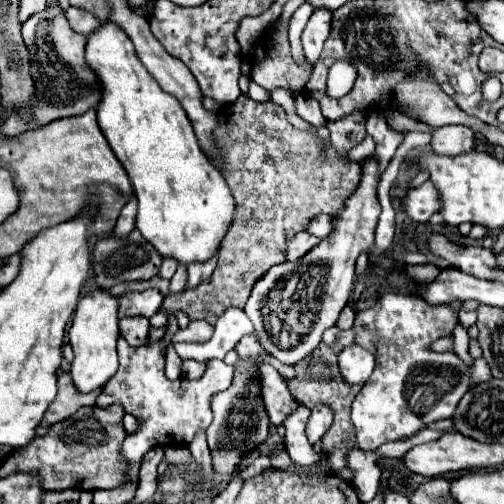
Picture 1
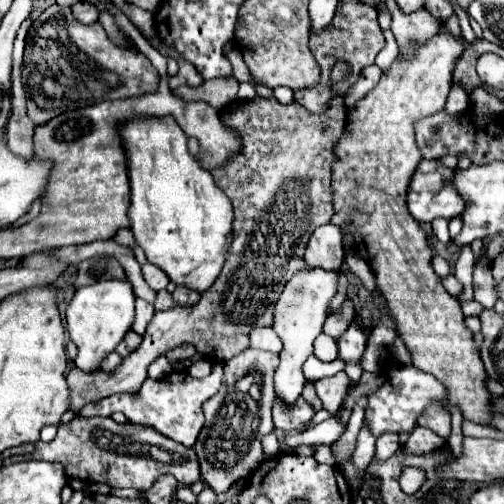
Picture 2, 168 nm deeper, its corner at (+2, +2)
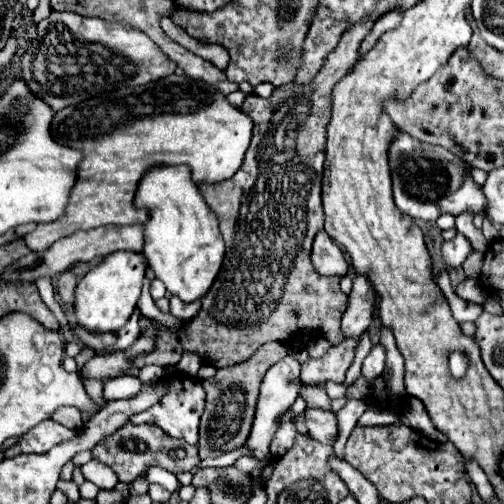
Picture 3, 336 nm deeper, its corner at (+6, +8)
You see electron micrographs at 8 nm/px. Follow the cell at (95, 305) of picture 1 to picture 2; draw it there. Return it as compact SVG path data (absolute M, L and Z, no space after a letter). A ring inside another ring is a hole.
M106 280L78 288L66 308L68 336L78 348L78 356L74 360L76 368L80 368L82 372L100 370L100 362L120 344L124 334L130 330L132 320L134 320L134 292L128 282Z

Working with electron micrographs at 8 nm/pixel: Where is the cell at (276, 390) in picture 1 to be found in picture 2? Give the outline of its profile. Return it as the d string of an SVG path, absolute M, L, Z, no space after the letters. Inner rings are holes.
M300 396L296 400L296 406L280 406L280 402L274 400L272 406L272 416L274 416L274 426L278 430L290 432L290 430L300 430L304 422L308 422L314 416L312 406Z

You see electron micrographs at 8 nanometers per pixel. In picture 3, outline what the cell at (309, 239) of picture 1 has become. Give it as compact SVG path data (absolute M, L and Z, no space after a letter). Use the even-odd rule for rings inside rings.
M322 230L314 238L312 246L312 264L322 276L346 276L348 262L342 250L332 242L332 238Z

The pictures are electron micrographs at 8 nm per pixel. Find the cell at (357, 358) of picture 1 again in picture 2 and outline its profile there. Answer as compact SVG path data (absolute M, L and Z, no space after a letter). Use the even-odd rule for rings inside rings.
M350 326L340 338L338 338L338 358L344 360L344 372L348 374L348 378L352 382L358 382L362 376L362 366L360 366L360 358L366 350L368 344L368 336L362 334L362 330L358 330L356 326Z

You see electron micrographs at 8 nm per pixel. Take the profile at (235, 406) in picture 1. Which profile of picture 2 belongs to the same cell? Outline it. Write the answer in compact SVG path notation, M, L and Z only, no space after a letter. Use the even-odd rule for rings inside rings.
M244 350L240 352L236 358L228 360L224 364L224 386L220 388L218 394L214 394L212 398L208 398L208 402L204 402L204 416L206 416L206 424L204 430L200 432L194 452L200 460L200 470L202 470L202 480L208 482L208 486L212 486L214 492L226 492L238 478L248 478L258 466L260 466L260 440L262 436L270 434L274 430L272 424L272 400L274 400L274 372L278 366L278 354L272 352L262 352L262 350Z

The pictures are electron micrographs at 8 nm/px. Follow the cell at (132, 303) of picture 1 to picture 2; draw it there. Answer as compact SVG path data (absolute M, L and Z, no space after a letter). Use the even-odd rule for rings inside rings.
M136 298L136 318L134 318L134 324L132 324L132 330L138 332L138 334L144 334L150 318L154 316L154 306L150 302L144 302L142 298Z

